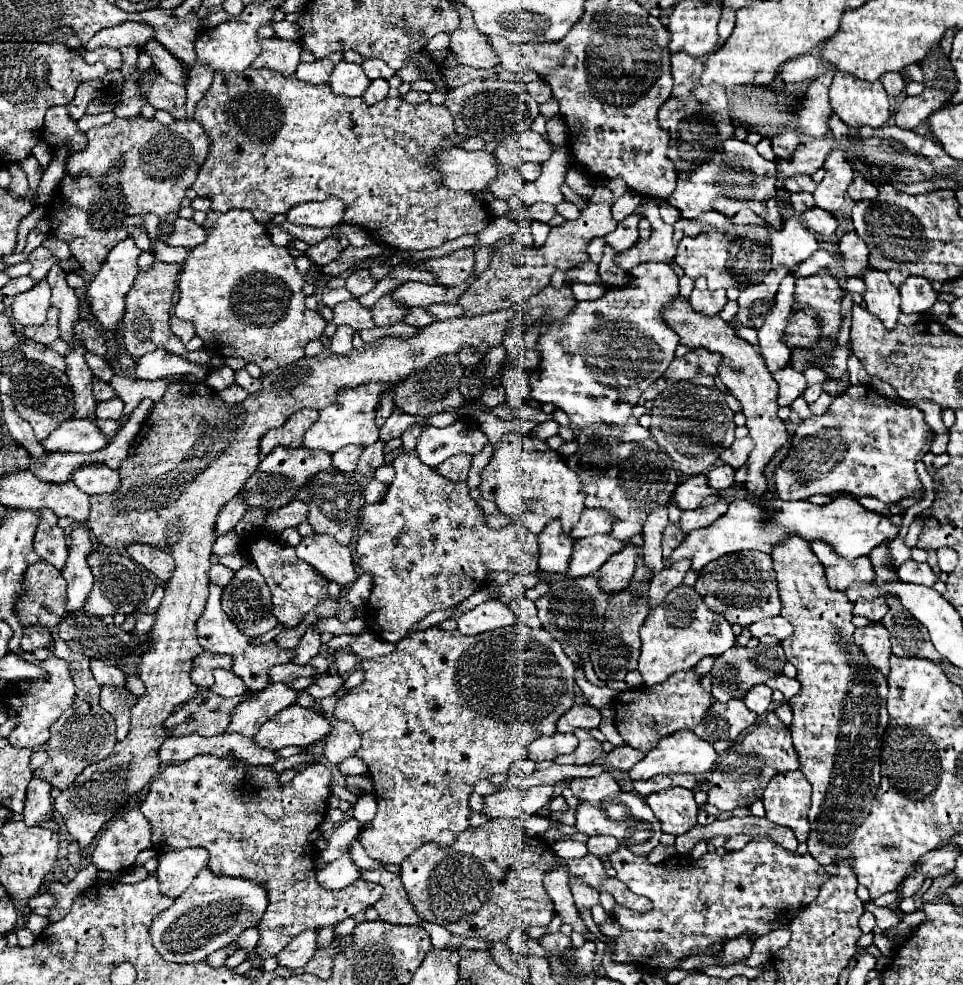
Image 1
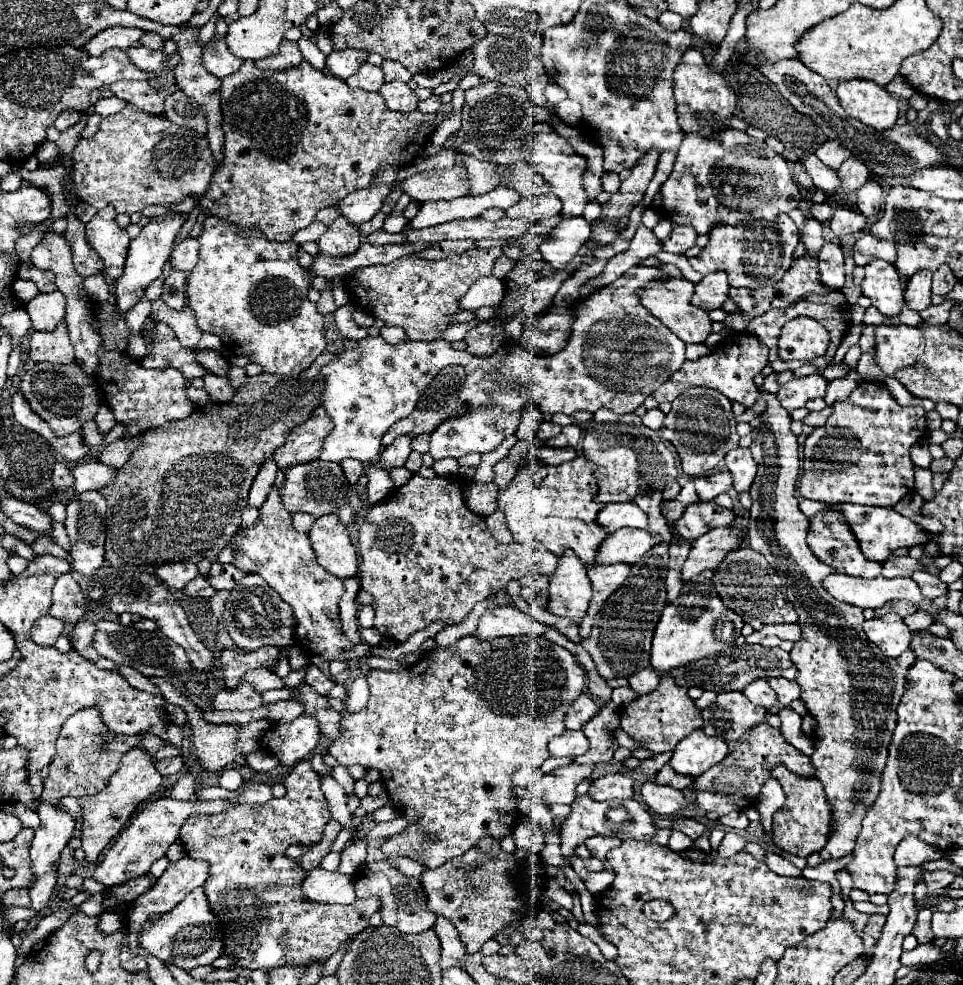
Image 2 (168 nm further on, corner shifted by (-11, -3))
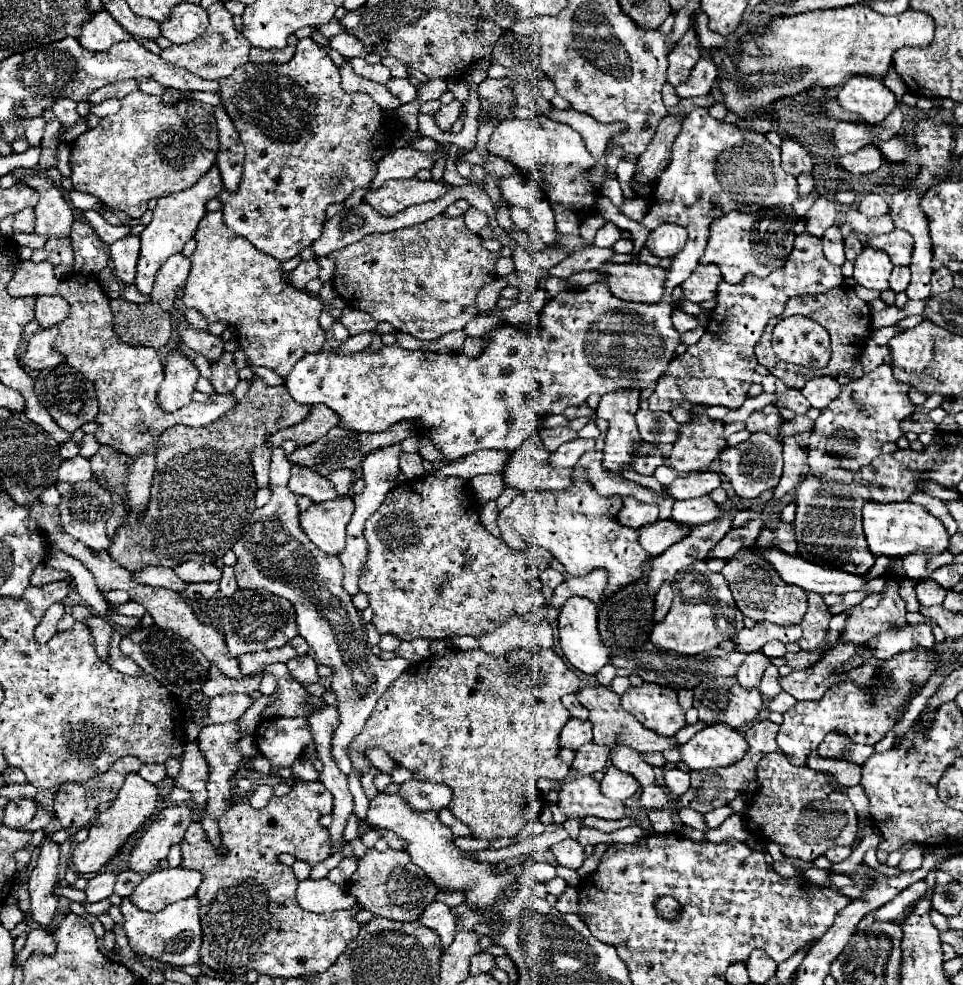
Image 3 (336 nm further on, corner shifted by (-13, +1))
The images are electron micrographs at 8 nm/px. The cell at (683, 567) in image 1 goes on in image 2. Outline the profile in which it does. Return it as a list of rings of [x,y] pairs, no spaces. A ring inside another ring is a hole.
[[[727,526],[723,528],[715,528],[707,534],[703,534],[701,538],[693,540],[693,548],[683,564],[681,570],[681,578],[687,582],[691,578],[695,578],[697,574],[701,574],[703,570],[715,570],[721,560],[725,558],[727,552],[733,550],[733,546],[737,546],[735,542],[739,542],[737,538],[737,530],[731,530]]]

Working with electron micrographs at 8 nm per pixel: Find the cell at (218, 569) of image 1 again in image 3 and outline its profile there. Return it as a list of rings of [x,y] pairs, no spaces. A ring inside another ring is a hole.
[[[145,568],[145,570],[139,570],[133,580],[137,584],[147,584],[147,586],[161,586],[161,588],[171,588],[171,590],[183,590],[183,586],[187,586],[181,578],[177,578],[177,574],[169,568]]]

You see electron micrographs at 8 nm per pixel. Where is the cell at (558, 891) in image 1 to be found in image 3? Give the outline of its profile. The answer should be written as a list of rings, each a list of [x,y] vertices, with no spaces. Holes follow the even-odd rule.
[[[571,772],[565,782],[559,786],[559,810],[567,816],[567,818],[585,818],[585,816],[597,816],[597,818],[605,818],[605,820],[617,820],[617,818],[625,818],[627,816],[627,808],[611,798],[605,798],[599,790],[599,782],[585,774],[579,776],[575,772]]]

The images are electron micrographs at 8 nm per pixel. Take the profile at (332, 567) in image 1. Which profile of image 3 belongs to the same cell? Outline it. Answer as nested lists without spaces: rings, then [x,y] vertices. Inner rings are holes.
[[[339,496],[333,502],[311,504],[299,514],[305,534],[327,554],[339,554],[345,548],[345,528],[355,510],[351,496]]]

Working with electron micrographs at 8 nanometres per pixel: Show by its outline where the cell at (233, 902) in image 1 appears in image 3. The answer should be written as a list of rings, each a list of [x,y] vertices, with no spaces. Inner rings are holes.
[[[123,898],[121,914],[125,918],[125,934],[131,950],[137,956],[155,958],[161,962],[169,962],[175,966],[187,966],[199,962],[199,946],[201,946],[201,924],[199,924],[199,900],[187,898],[177,904],[169,904],[165,910],[151,914],[143,912],[131,904],[129,898]]]

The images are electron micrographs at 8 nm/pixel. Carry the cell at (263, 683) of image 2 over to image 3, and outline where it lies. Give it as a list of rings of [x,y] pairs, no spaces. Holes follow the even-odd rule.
[[[211,666],[209,670],[209,680],[205,682],[205,686],[201,688],[201,692],[209,698],[219,696],[219,694],[233,694],[233,692],[241,692],[241,694],[251,694],[255,690],[259,690],[261,678],[253,676],[249,680],[231,680],[225,674],[221,674],[221,670],[217,670],[217,666]]]

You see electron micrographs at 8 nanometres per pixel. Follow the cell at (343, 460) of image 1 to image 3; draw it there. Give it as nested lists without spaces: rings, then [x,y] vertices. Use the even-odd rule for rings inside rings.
[[[337,470],[337,472],[329,474],[327,478],[333,482],[337,494],[339,494],[339,496],[345,496],[345,494],[349,494],[349,490],[351,490],[353,476],[355,476],[355,472],[351,472],[351,470]]]

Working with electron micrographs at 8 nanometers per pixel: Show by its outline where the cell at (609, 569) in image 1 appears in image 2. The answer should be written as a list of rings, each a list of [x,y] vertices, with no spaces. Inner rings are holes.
[[[611,564],[611,566],[589,566],[587,574],[589,580],[593,584],[593,598],[595,602],[601,604],[589,604],[589,608],[593,606],[595,612],[603,606],[603,602],[619,588],[623,586],[623,582],[627,580],[627,574],[631,572],[631,566],[627,564]]]

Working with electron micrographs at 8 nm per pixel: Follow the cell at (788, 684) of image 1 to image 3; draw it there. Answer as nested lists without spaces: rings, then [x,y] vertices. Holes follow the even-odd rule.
[[[769,664],[769,666],[765,668],[765,672],[763,672],[761,682],[759,682],[759,692],[761,692],[761,696],[765,696],[765,698],[775,698],[775,696],[781,692],[781,686],[779,686],[777,678],[779,678],[777,666]]]

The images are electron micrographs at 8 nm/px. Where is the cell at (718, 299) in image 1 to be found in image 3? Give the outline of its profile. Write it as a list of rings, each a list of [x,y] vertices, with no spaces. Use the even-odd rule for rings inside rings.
[[[697,264],[697,268],[693,270],[693,274],[681,284],[685,300],[691,302],[703,302],[703,300],[711,300],[715,298],[715,288],[721,282],[721,272],[717,266],[713,264]]]

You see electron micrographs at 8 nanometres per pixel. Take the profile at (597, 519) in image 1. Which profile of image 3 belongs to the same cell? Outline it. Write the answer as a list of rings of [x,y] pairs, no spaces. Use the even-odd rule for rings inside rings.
[[[625,498],[625,500],[623,500],[623,508],[621,508],[617,520],[619,520],[623,526],[629,526],[629,528],[639,530],[639,528],[645,526],[645,524],[657,522],[657,514],[659,514],[657,504],[637,502],[635,498]]]

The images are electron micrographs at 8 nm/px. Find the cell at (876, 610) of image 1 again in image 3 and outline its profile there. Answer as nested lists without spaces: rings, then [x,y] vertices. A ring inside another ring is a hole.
[[[921,576],[921,578],[903,578],[903,582],[901,582],[901,586],[899,586],[899,594],[901,598],[906,603],[906,609],[908,612],[917,612],[919,610],[919,602],[917,602],[916,592],[913,586],[915,586],[915,582],[919,582],[919,580],[925,580],[927,576]],[[909,584],[913,584],[913,586],[909,586]]]

